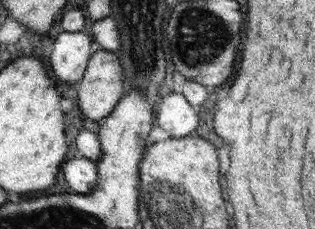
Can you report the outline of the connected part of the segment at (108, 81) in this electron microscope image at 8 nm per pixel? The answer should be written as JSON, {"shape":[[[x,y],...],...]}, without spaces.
{"shape":[[[95,48],[78,83],[78,107],[88,121],[108,117],[127,93],[124,69],[116,52]]]}

